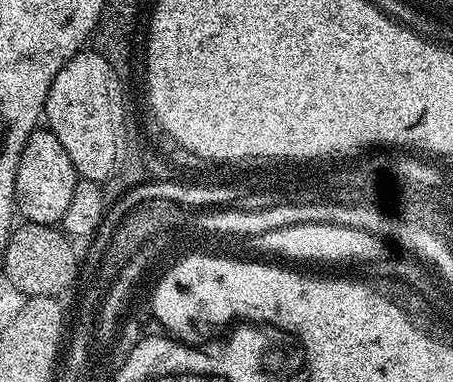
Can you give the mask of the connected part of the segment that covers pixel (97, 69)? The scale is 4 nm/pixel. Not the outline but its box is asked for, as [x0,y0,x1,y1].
[45,48,117,183]

